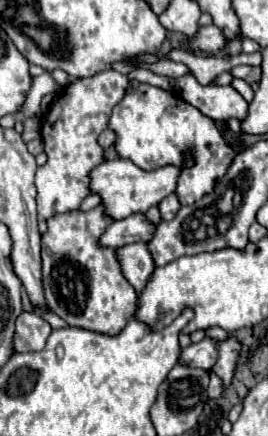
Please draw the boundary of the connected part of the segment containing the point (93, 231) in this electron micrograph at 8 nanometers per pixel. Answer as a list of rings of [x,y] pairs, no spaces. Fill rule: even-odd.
[[[98,205],[90,211],[74,209],[50,217],[48,231],[42,235],[42,287],[44,287],[46,305],[72,327],[92,329],[108,335],[118,333],[126,325],[126,321],[136,313],[136,305],[138,305],[138,295],[122,273],[116,247],[100,245],[100,237],[112,221],[114,219],[106,213],[104,205]]]

